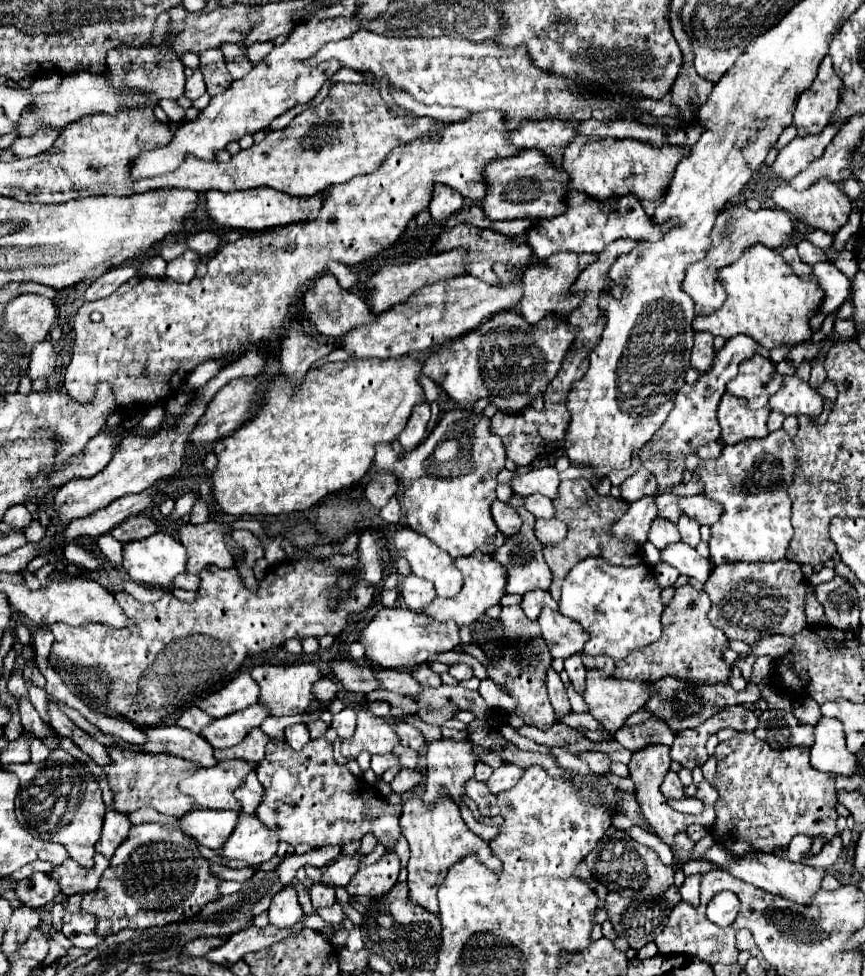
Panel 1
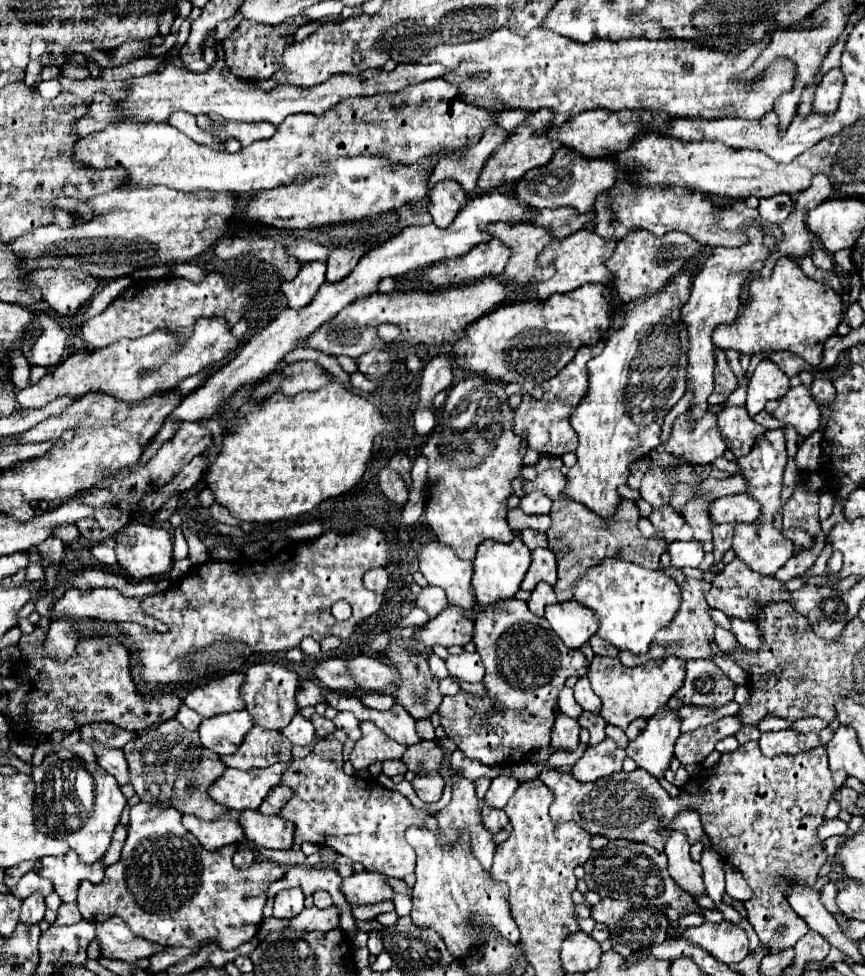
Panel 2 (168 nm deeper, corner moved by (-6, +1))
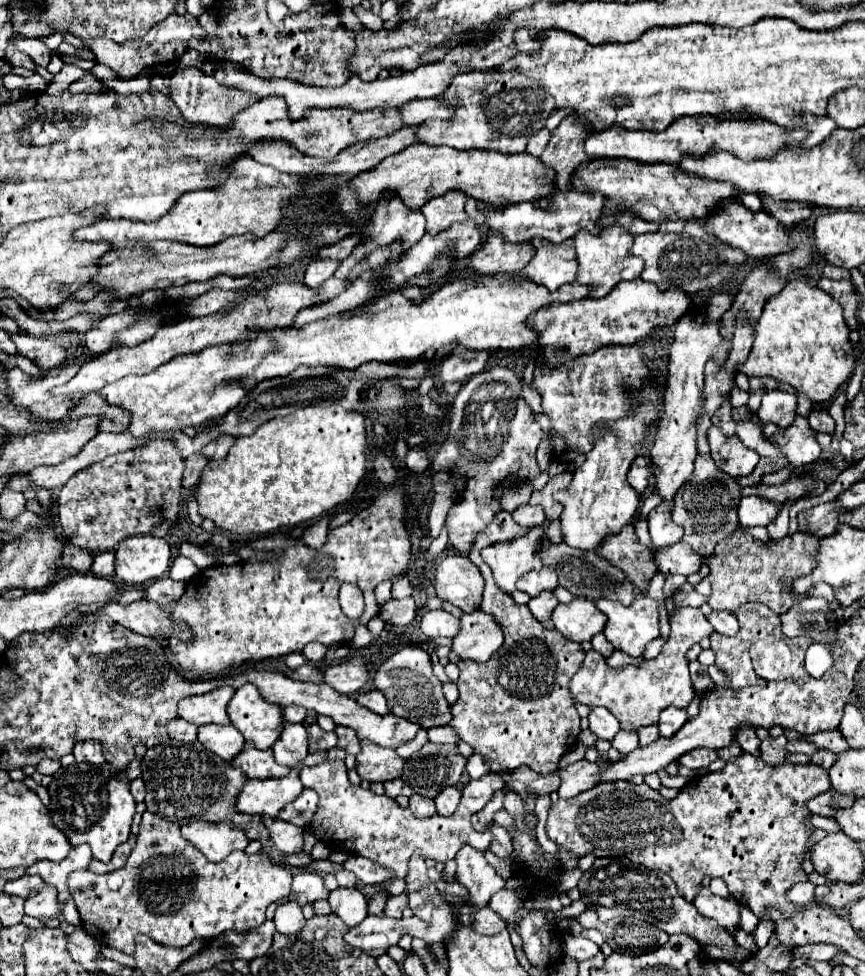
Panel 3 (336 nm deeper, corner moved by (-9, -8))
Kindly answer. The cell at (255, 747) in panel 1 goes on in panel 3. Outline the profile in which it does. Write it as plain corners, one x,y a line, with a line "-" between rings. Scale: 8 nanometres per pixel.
245,743
243,751
231,761
233,767
239,767
247,773
247,777
251,779
269,779
269,777
283,777
287,775
287,771
291,771
289,767
283,767
275,761
273,751
261,751
255,749
253,743

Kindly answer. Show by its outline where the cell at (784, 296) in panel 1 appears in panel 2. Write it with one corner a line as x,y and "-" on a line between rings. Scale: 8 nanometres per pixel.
778,258
776,266
772,270
772,276
764,278
758,276
748,284
748,298
740,304
738,316
732,324
722,324
714,330
712,342
722,350
736,350
740,354
756,354
756,352
778,352
778,350
790,350
792,354
804,358
808,364
820,364
822,360
822,346
828,340
828,336
836,334
836,326
842,322
842,300
840,296
826,284
820,284
812,278
808,278
792,258

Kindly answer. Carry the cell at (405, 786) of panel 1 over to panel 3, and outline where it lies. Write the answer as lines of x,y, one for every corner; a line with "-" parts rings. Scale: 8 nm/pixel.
447,787
443,789
437,797
435,797
435,805
437,805
437,813
439,815
453,815
457,805
459,805
459,799
461,799
461,789
457,787

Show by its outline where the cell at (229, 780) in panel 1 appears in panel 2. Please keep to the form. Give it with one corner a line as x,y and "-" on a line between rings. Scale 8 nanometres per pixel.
280,762
268,768
252,768
252,770
236,770
226,768
224,774
208,786
208,796
226,806
228,810
242,812
246,808
256,810
260,802
268,796
272,786
280,784
280,778
288,762

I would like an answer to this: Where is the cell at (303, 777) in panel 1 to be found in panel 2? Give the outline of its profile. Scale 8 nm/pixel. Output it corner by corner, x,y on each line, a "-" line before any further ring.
322,738
314,742
306,758
294,758
282,776
294,796
280,810
280,818
294,824
294,842
314,842
328,846
352,862
364,864
366,870
394,878
412,872
412,846
404,838
408,826
424,826
428,812
416,810
406,796
386,790
376,780
348,776
342,770
342,742

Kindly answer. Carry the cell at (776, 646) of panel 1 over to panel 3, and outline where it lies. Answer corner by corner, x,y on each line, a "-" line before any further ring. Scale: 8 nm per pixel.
713,611
713,613
707,617
707,621
713,625
713,629
715,629
717,633
727,635
727,637
737,635
737,631
739,631
739,625
737,625
735,615
729,613
729,611

